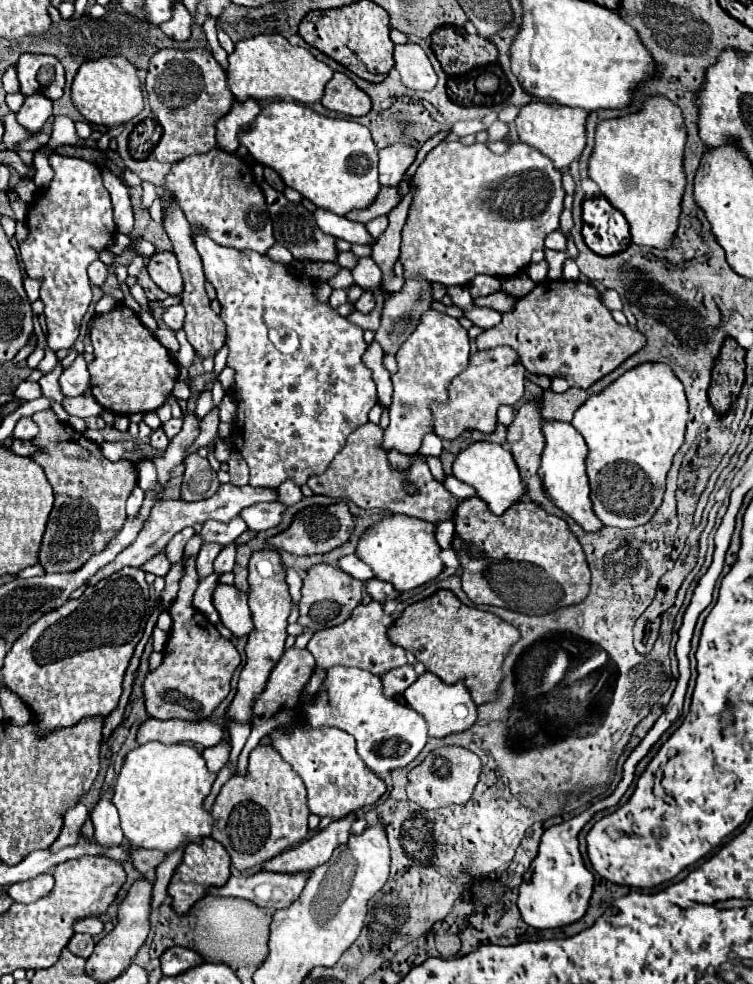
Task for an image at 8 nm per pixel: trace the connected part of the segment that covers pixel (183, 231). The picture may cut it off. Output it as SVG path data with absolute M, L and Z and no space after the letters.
M173 203L173 207L169 207L167 215L165 215L165 231L173 243L173 253L179 259L179 267L183 273L183 281L185 281L185 291L181 297L181 303L187 311L185 317L185 335L187 341L193 345L195 353L205 359L205 357L213 357L219 353L219 349L225 345L225 323L221 321L221 317L209 307L209 297L205 293L205 275L203 275L203 267L201 267L201 257L195 249L195 243L191 241L191 233L189 233L189 223L183 215L183 211L179 211L179 207Z

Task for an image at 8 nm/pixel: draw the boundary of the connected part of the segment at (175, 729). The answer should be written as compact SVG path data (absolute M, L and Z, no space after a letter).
M149 719L141 725L137 733L137 743L181 743L191 741L203 747L215 747L217 743L227 741L223 727L209 721L181 721L181 719Z

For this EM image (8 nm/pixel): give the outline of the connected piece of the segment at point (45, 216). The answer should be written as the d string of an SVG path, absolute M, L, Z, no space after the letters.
M57 153L49 157L49 163L55 171L55 177L51 185L43 189L31 203L25 221L29 227L29 237L25 243L21 243L19 251L27 277L37 279L41 283L41 299L45 303L45 317L47 317L47 345L53 353L57 353L59 349L71 349L79 337L81 319L91 303L91 285L87 277L87 267L97 259L99 251L107 247L107 241L115 233L115 221L113 221L109 191L103 187L101 171L97 169L95 163L77 157L63 157Z

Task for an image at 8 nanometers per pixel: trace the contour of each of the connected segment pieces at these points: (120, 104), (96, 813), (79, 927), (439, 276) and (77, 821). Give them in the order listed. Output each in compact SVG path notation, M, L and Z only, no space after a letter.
M119 55L83 63L75 75L71 95L77 111L89 123L95 125L105 125L105 127L123 125L143 111L143 89L137 77L137 69L125 57Z
M101 799L95 809L91 811L91 821L95 827L95 839L101 845L121 845L123 833L119 827L119 813L117 807L111 803L111 799Z
M87 917L75 923L75 931L77 933L89 933L89 935L99 935L103 931L103 921L95 919L95 917Z
M441 141L427 153L413 181L419 187L401 231L399 259L405 265L405 275L421 275L445 287L469 285L479 273L501 279L513 277L529 265L533 251L543 249L543 239L559 229L565 197L561 171L553 167L551 159L521 141L513 143L503 155L491 153L485 143L463 145L461 141Z
M77 805L75 809L69 809L63 817L63 831L61 831L59 839L55 839L55 843L51 845L51 851L59 851L61 847L73 845L75 839L79 837L81 825L85 823L87 817L89 817L89 809L85 805Z

